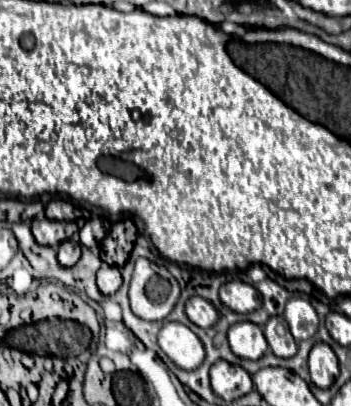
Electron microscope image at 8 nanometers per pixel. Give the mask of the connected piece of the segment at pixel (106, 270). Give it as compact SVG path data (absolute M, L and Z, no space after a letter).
M103 263L101 269L97 271L97 287L103 295L115 295L121 287L121 273L117 267Z

